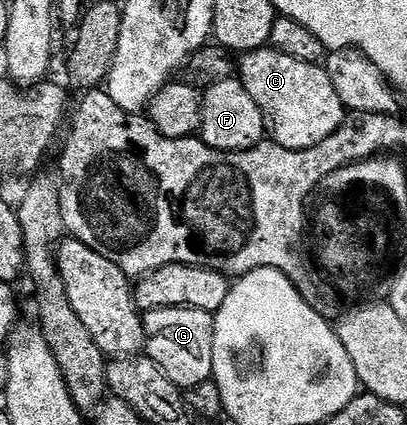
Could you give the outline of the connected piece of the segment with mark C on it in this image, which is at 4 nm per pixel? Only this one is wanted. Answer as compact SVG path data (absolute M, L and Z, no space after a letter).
M266 45L257 51L246 51L240 56L239 78L247 93L251 93L255 105L259 105L272 142L287 149L311 149L311 145L319 145L319 141L331 137L331 133L335 133L335 129L339 129L345 120L347 109L339 93L335 93L335 85L331 85L331 77L321 63L295 61L295 57L287 57L287 53L279 53Z

